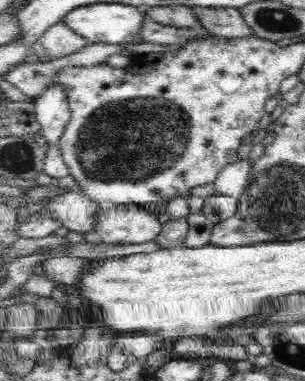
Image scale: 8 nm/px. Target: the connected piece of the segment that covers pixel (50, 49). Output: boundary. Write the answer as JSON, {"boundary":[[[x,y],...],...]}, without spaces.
{"boundary":[[[64,21],[50,27],[42,38],[34,45],[33,52],[38,57],[59,59],[80,51],[88,44],[86,38],[74,34],[74,31],[66,27]]]}

